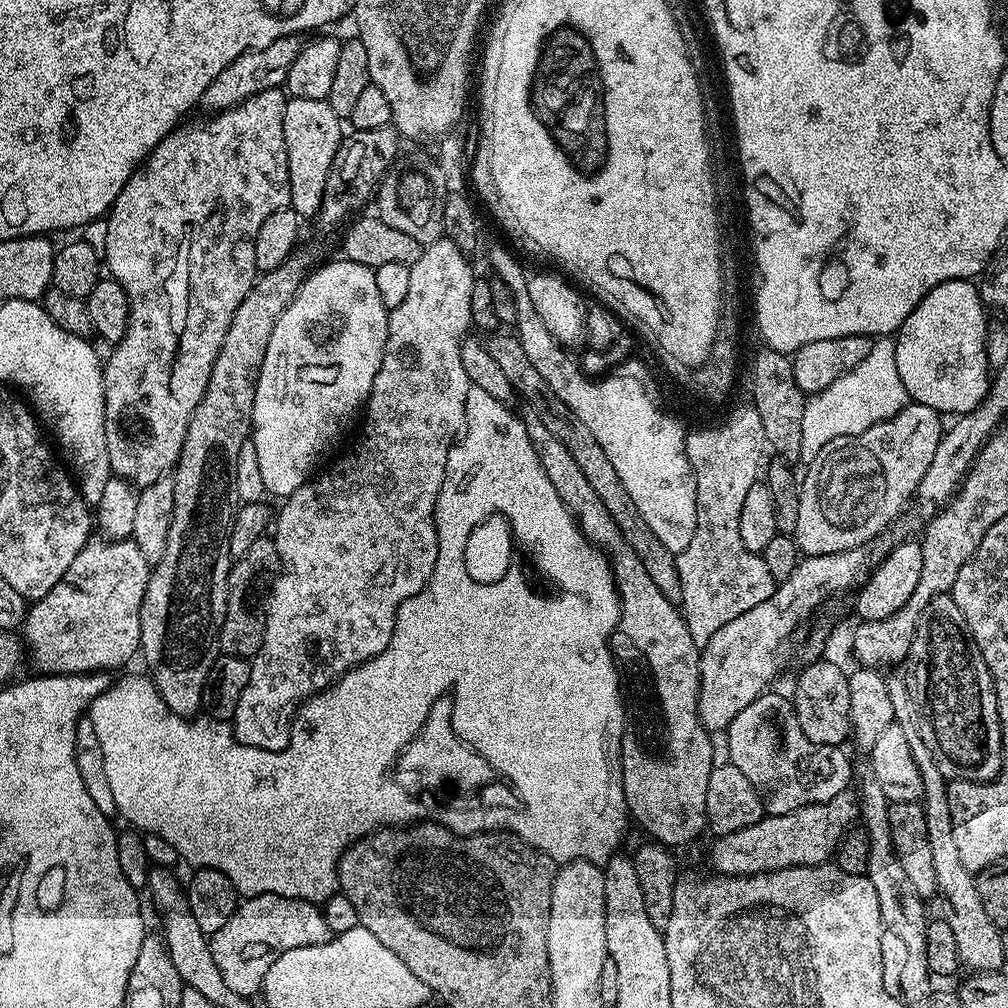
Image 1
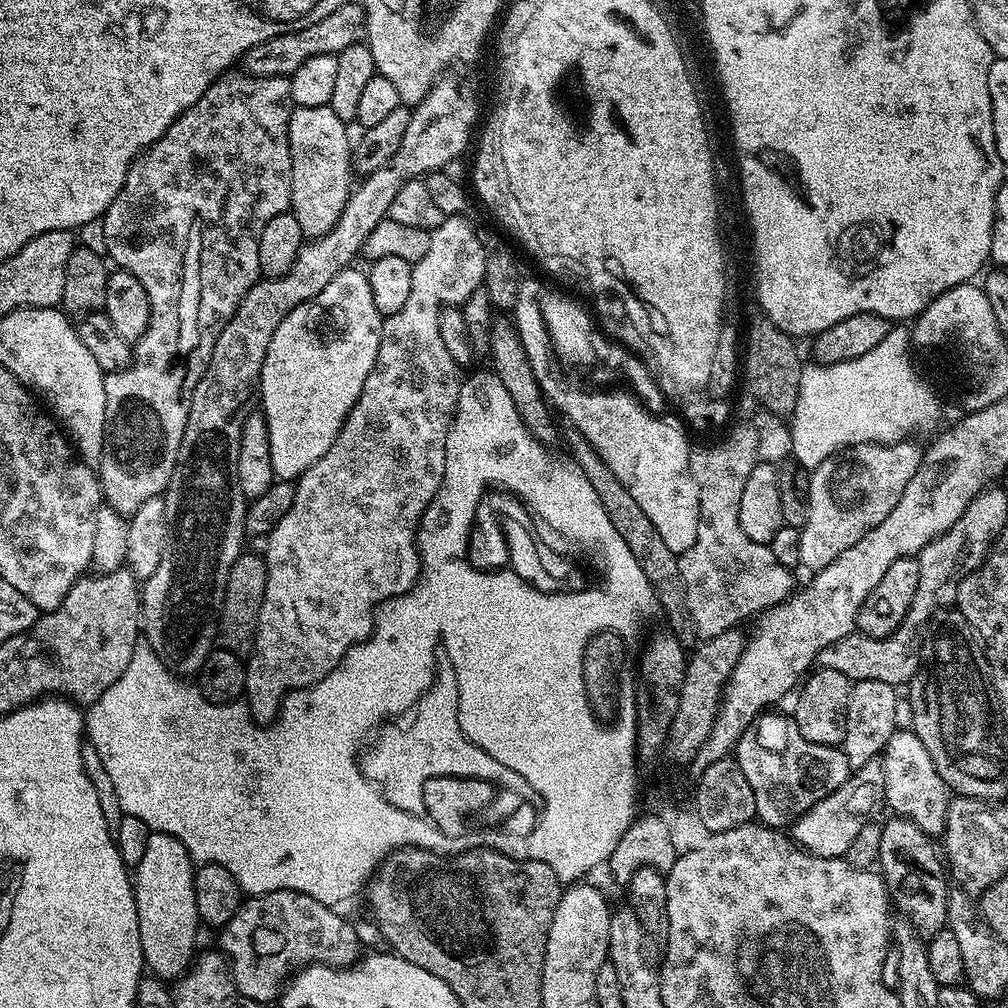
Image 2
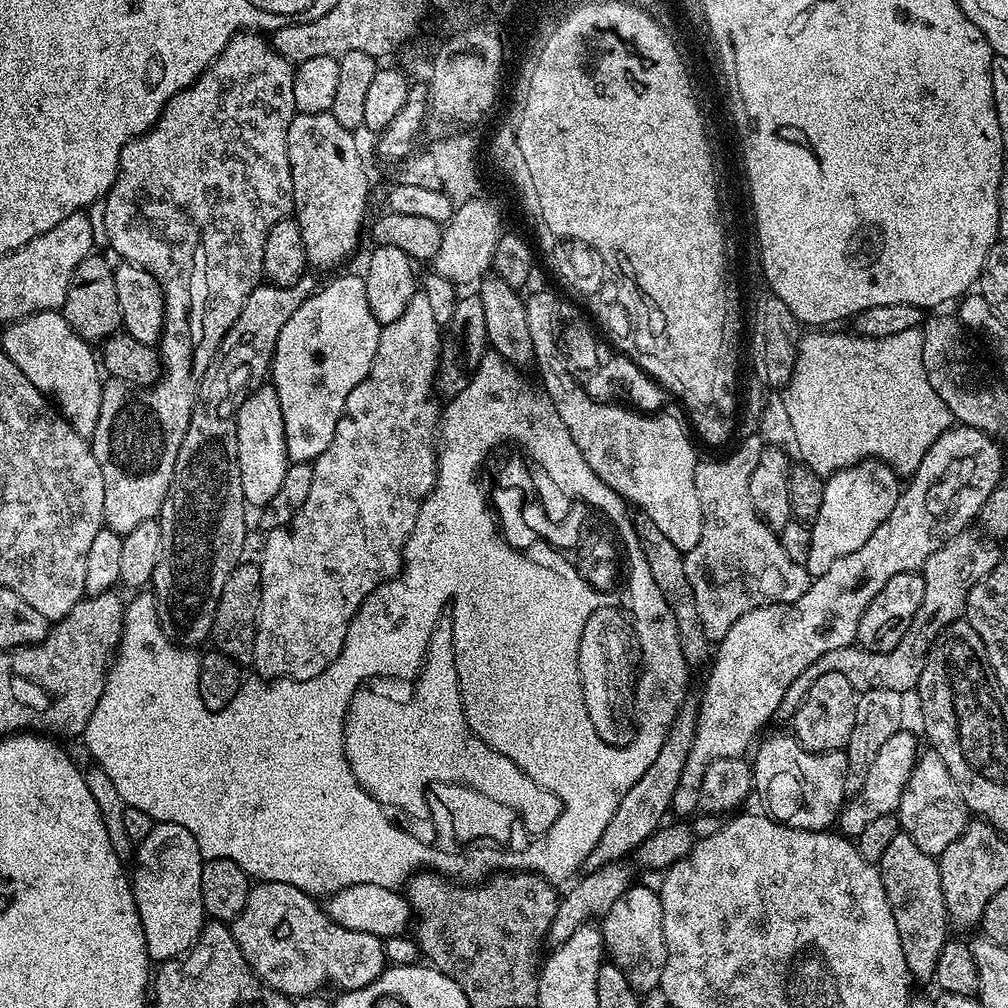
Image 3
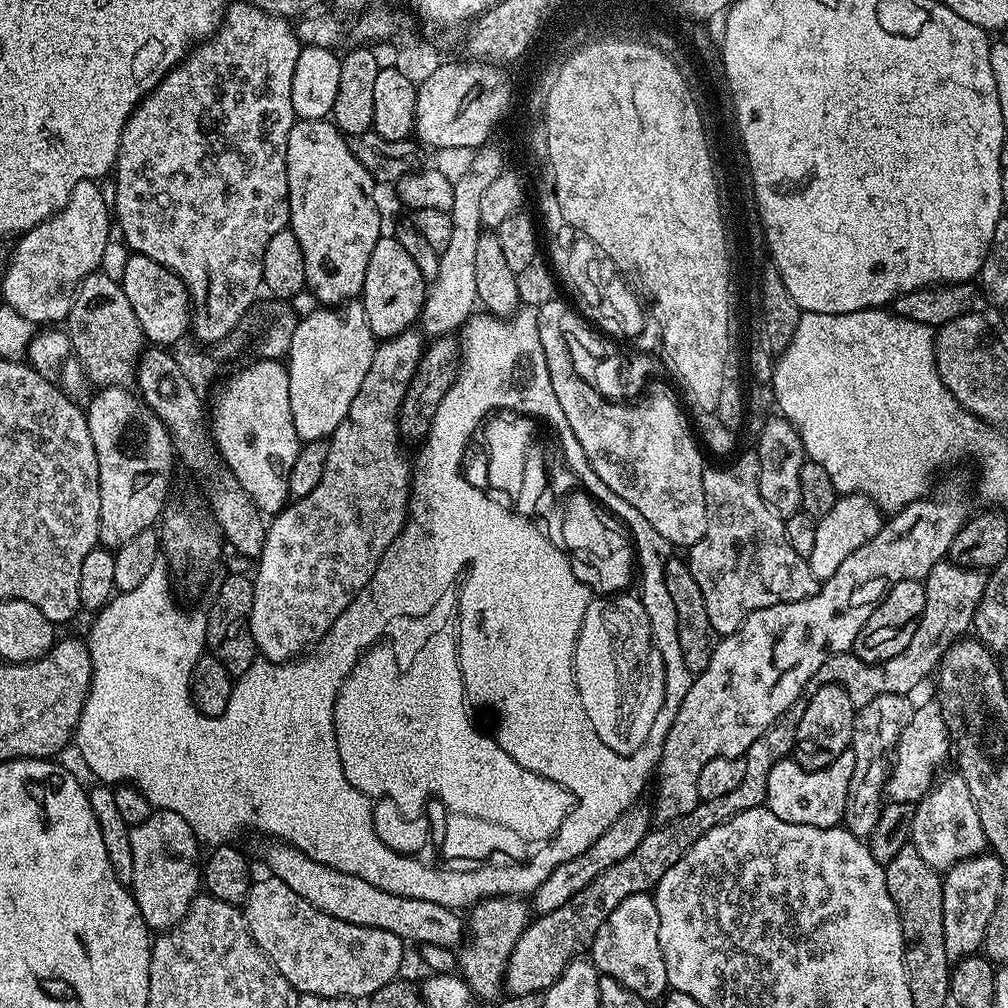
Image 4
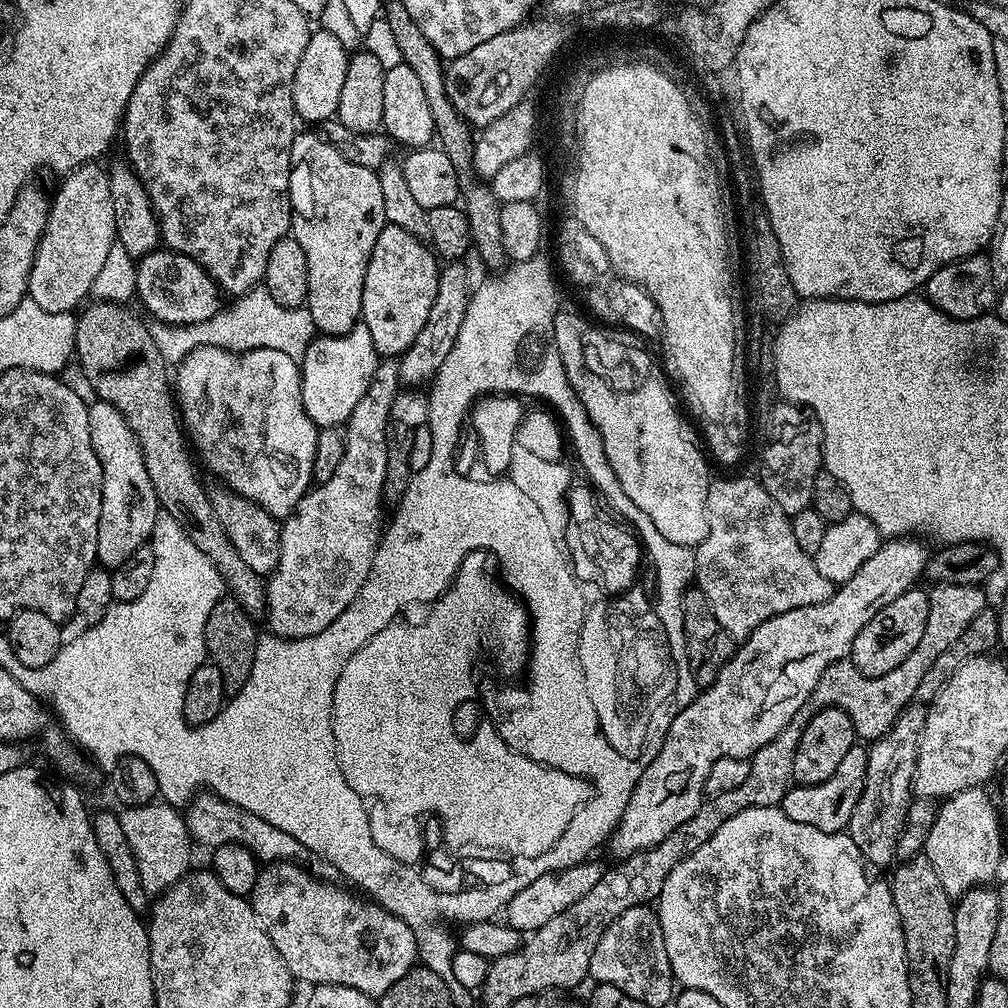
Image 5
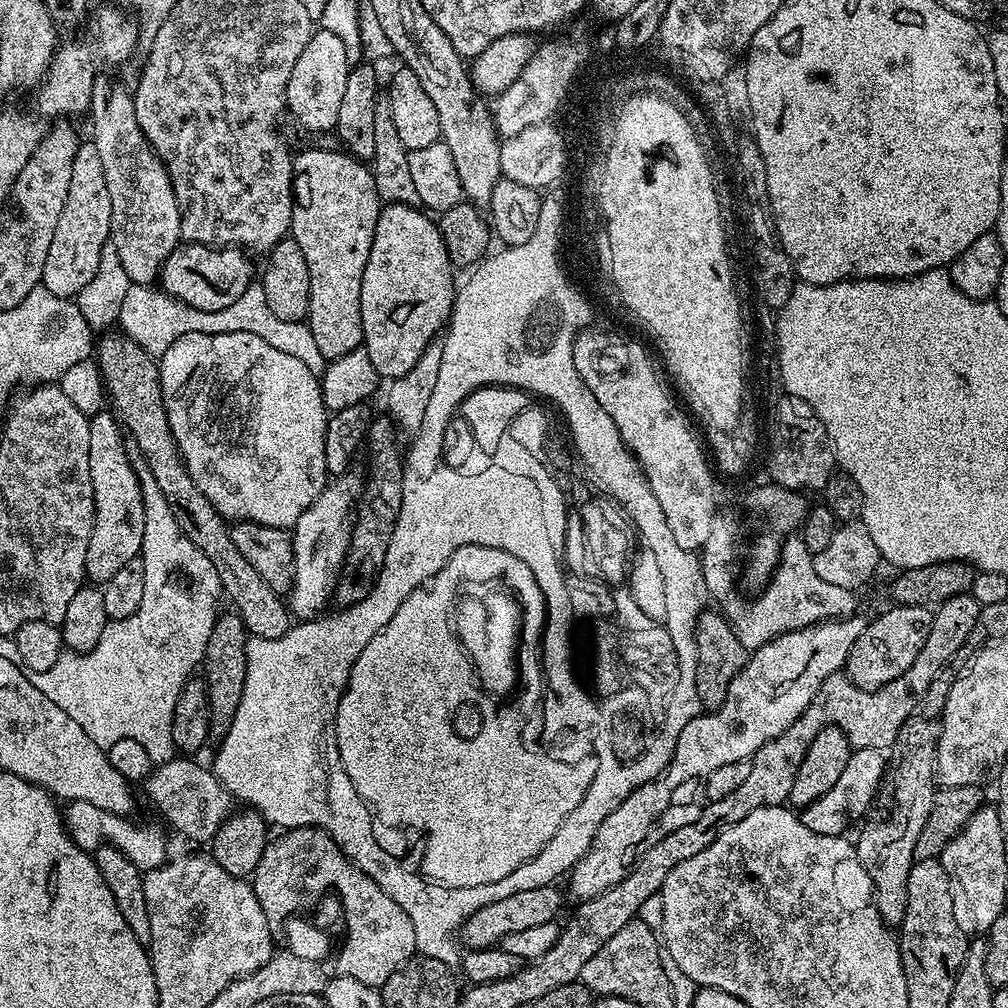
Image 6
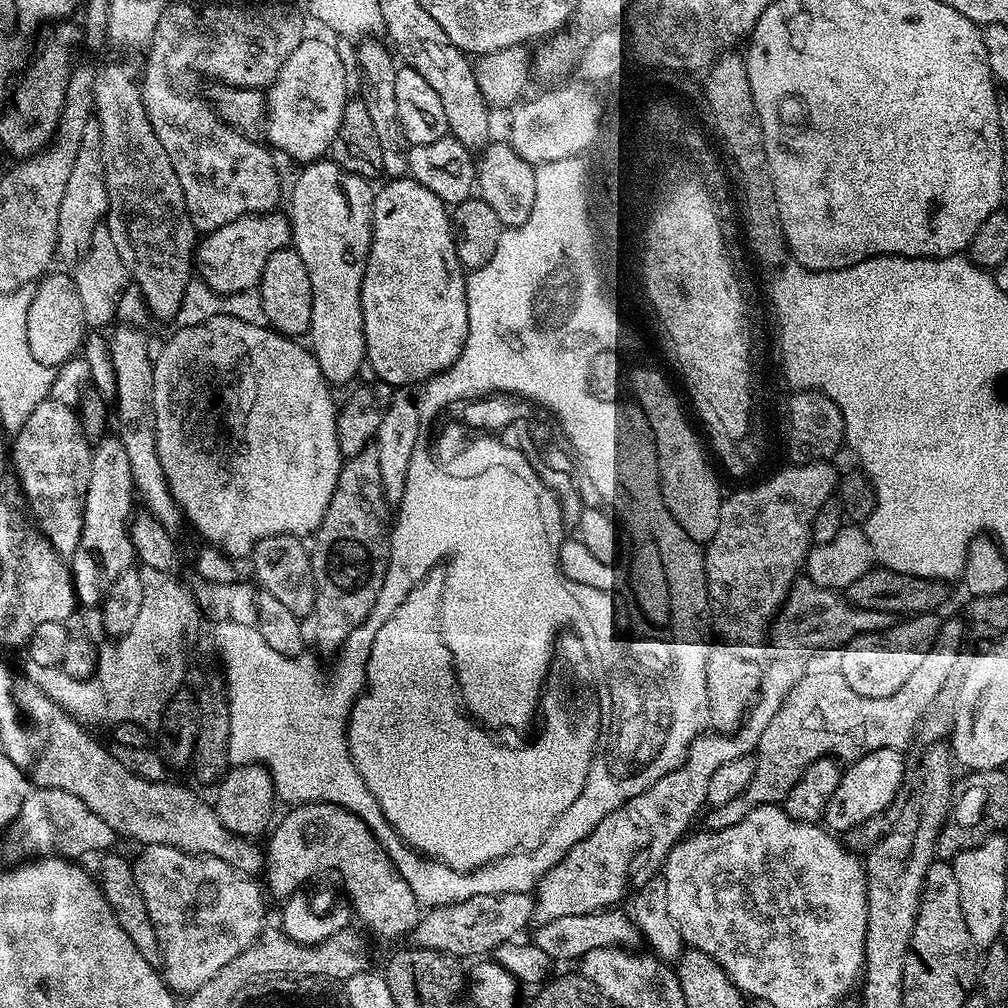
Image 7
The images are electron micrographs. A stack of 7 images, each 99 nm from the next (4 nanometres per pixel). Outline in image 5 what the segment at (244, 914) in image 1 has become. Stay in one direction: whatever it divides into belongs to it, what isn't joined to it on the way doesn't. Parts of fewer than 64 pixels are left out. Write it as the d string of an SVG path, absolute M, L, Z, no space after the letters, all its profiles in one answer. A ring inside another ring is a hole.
M272 862L261 867L250 903L270 942L274 942L274 950L278 950L282 962L286 962L290 974L297 981L305 980L308 986L350 986L354 990L362 990L362 994L379 998L417 963L416 933L402 922L402 918L390 914L379 904L364 898L355 900L336 886L313 876L307 867L295 862Z

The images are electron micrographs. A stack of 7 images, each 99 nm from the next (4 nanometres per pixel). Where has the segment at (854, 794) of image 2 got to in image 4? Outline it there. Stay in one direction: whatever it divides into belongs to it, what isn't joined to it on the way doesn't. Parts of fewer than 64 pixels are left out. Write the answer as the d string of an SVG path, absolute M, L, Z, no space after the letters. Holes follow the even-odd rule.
M924 704L913 711L906 730L896 743L896 751L890 761L886 796L893 804L915 805L928 795L928 789L937 779L940 767L950 760L950 737L946 721L937 705Z

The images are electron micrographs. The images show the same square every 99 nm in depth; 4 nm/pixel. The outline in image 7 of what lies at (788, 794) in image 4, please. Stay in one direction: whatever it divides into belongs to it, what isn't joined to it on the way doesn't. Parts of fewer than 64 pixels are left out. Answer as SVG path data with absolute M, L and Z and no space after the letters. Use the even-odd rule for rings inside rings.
M899 748L874 750L862 758L851 761L841 771L838 790L826 802L826 810L822 821L823 827L833 834L852 832L863 826L867 820L884 812L896 800L900 792L900 783L904 780L904 755Z

